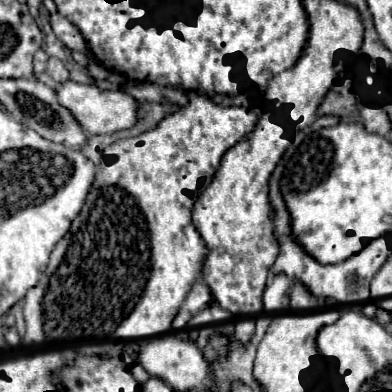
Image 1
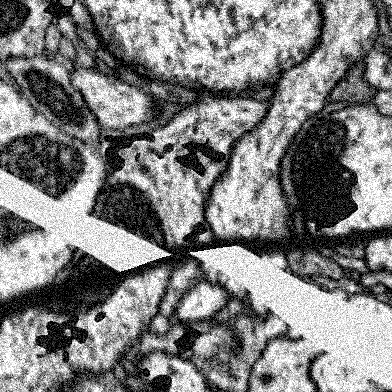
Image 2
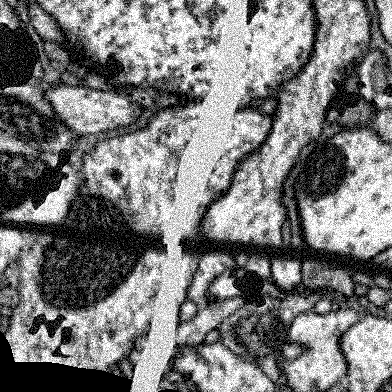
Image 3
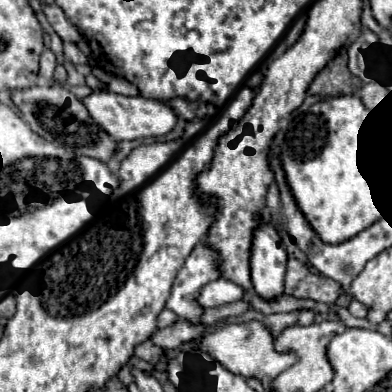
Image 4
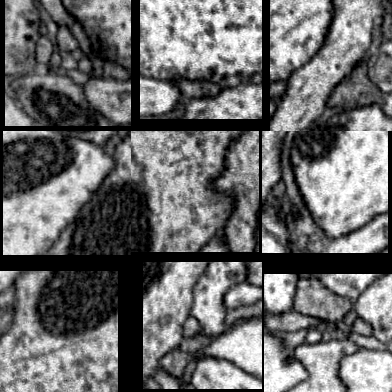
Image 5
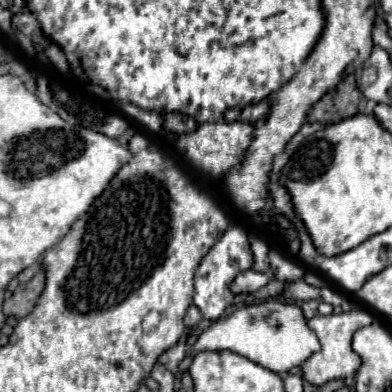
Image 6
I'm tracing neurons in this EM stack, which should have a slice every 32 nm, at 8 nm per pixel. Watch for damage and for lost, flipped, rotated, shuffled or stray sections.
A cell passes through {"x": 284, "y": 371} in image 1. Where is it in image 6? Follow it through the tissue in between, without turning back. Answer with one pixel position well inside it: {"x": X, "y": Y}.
{"x": 337, "y": 359}

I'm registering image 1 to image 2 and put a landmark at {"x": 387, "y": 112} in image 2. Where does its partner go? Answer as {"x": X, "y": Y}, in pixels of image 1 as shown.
{"x": 377, "y": 129}

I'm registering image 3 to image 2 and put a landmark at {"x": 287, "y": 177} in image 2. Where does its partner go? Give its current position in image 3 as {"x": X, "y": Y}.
{"x": 285, "y": 197}

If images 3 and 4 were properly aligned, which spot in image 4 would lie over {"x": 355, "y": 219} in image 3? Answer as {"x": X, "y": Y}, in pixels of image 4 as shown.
{"x": 343, "y": 187}

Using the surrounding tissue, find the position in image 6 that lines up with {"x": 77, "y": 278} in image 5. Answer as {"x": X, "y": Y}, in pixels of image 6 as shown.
{"x": 104, "y": 251}

